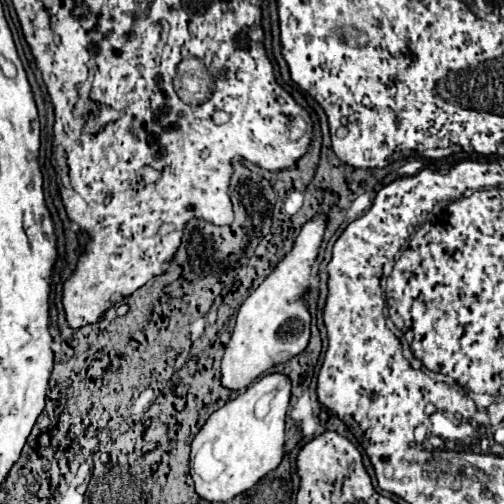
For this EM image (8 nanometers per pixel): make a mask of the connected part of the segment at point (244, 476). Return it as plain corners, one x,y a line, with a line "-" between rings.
280,372
266,374
244,392
216,410
196,434
190,452
190,474
200,498
208,502
230,500
250,490
274,470
284,456
284,426
290,408
290,378

